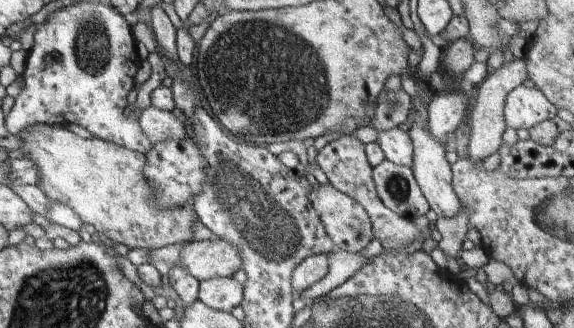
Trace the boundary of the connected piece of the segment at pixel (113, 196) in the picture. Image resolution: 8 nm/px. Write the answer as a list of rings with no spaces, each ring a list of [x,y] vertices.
[[[34,124],[25,127],[18,135],[22,137],[21,148],[24,147],[25,157],[30,158],[39,167],[38,187],[52,202],[60,202],[70,206],[83,223],[95,227],[99,234],[115,243],[123,243],[131,250],[152,250],[177,243],[192,241],[192,222],[198,220],[192,205],[178,209],[162,210],[155,204],[153,191],[147,179],[143,177],[145,164],[144,154],[133,152],[100,138],[85,139],[63,127],[62,124]]]

